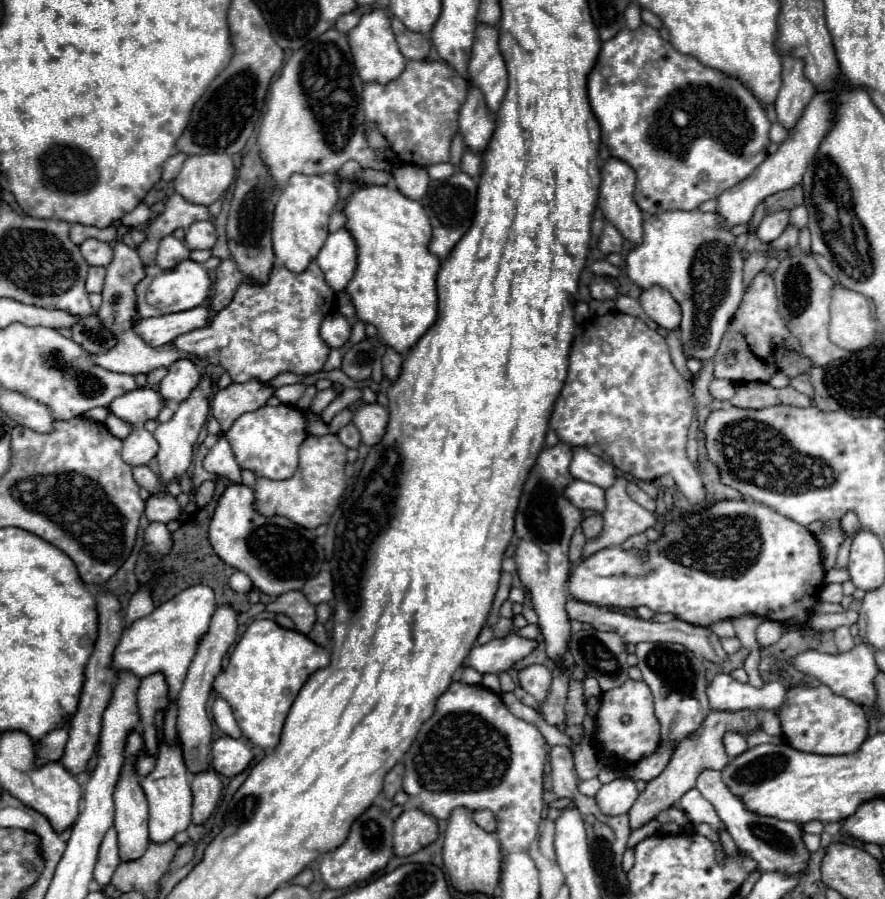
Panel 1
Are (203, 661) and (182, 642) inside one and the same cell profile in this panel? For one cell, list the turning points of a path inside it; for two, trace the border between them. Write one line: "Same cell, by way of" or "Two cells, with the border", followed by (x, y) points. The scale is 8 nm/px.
Two cells, with the border (177, 736), (177, 699), (184, 685), (188, 668), (194, 659), (195, 651), (199, 647), (199, 641), (208, 633), (217, 605)

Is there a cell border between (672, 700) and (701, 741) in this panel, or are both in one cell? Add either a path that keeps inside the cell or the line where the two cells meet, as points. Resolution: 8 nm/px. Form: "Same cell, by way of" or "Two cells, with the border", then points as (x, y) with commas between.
Two cells, with the border (647, 783), (664, 771), (680, 742), (684, 741), (688, 736), (695, 734), (711, 711)

